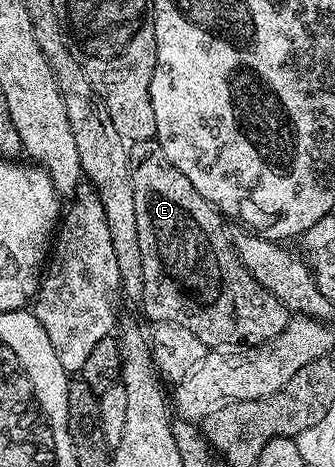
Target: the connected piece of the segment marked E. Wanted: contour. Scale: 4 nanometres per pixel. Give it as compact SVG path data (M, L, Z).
M154 138L136 142L130 147L133 208L137 212L137 240L141 244L143 269L143 314L148 323L172 322L189 328L201 344L209 348L235 348L240 344L261 345L279 335L289 319L289 311L277 296L273 296L245 268L235 251L232 235L223 231L224 215L220 214L173 164Z

